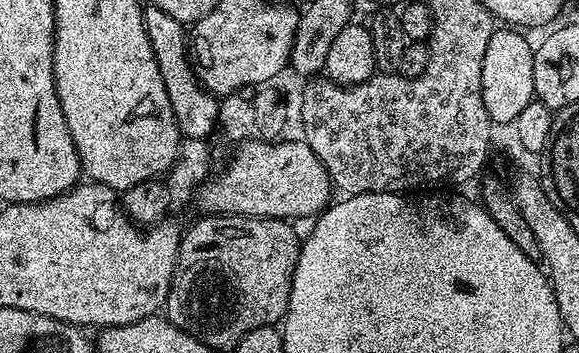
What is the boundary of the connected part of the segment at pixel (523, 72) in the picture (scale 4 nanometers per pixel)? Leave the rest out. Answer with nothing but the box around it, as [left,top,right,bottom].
[482,26,536,126]

